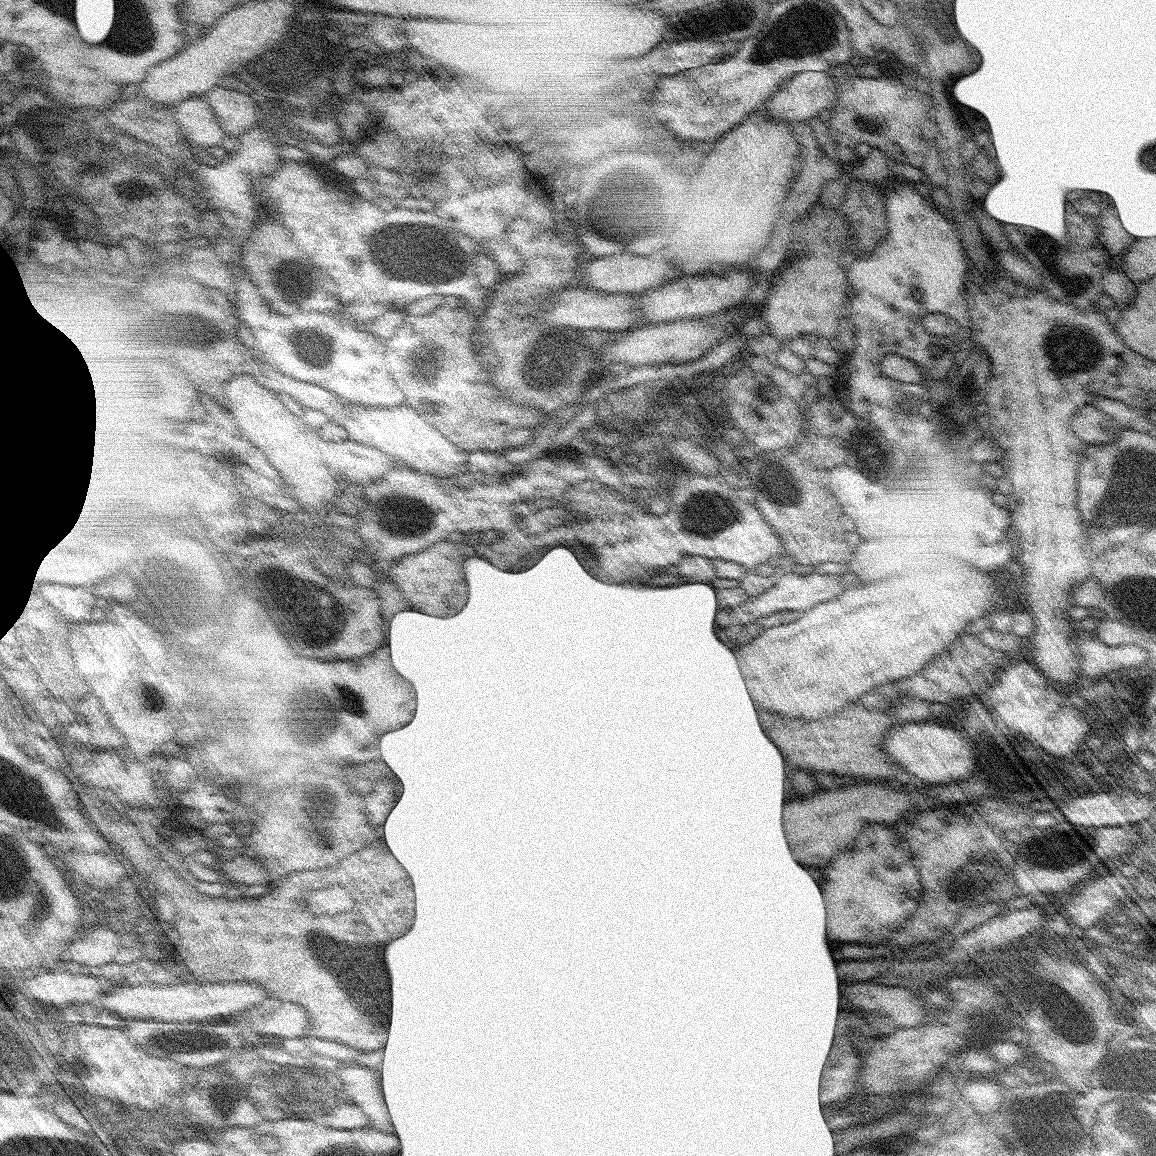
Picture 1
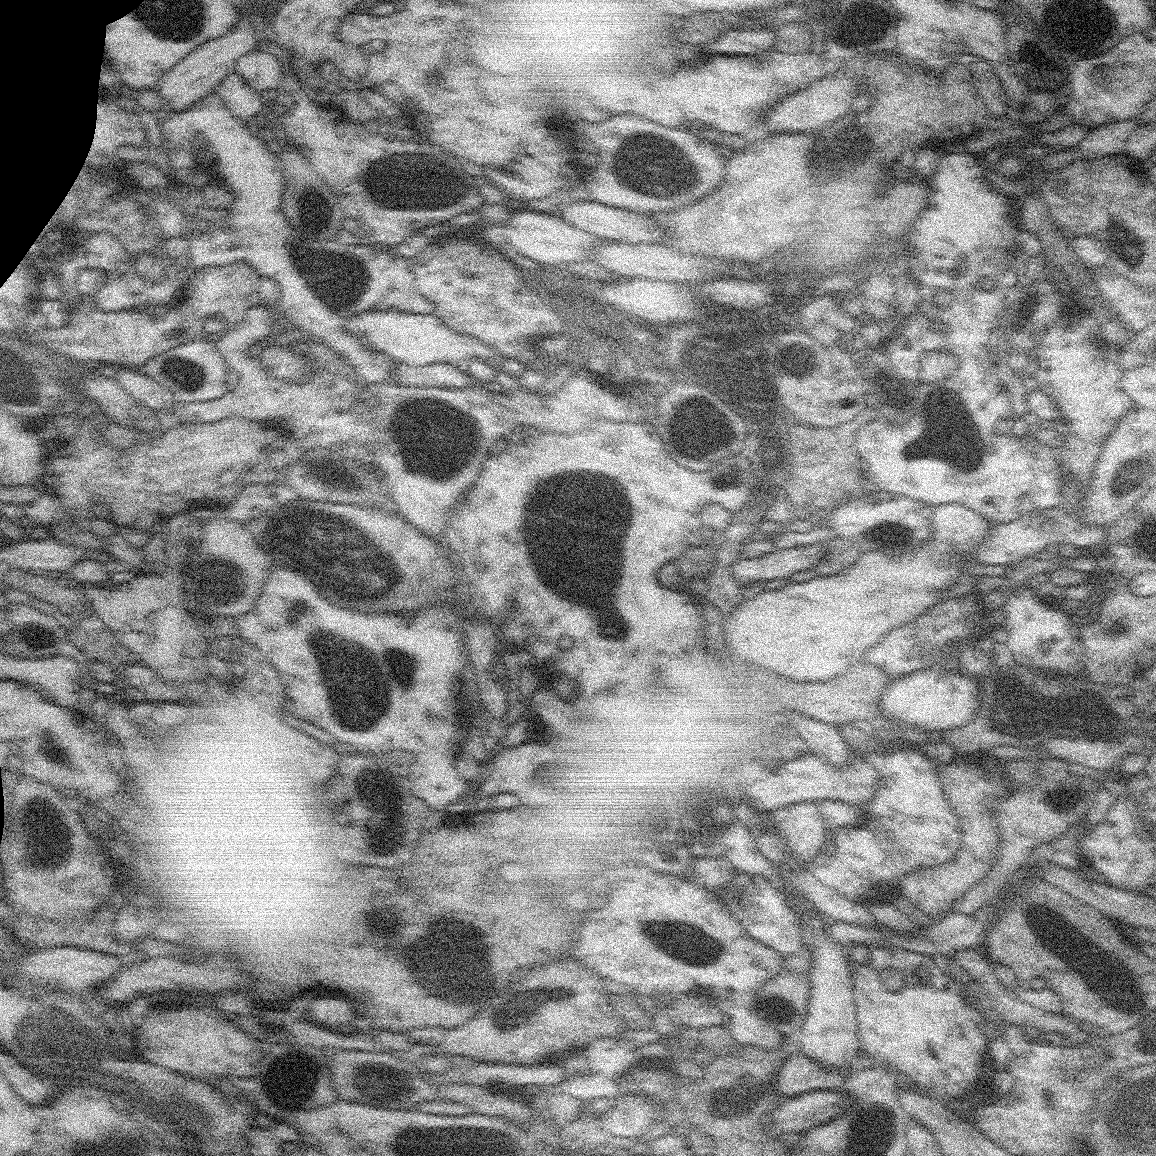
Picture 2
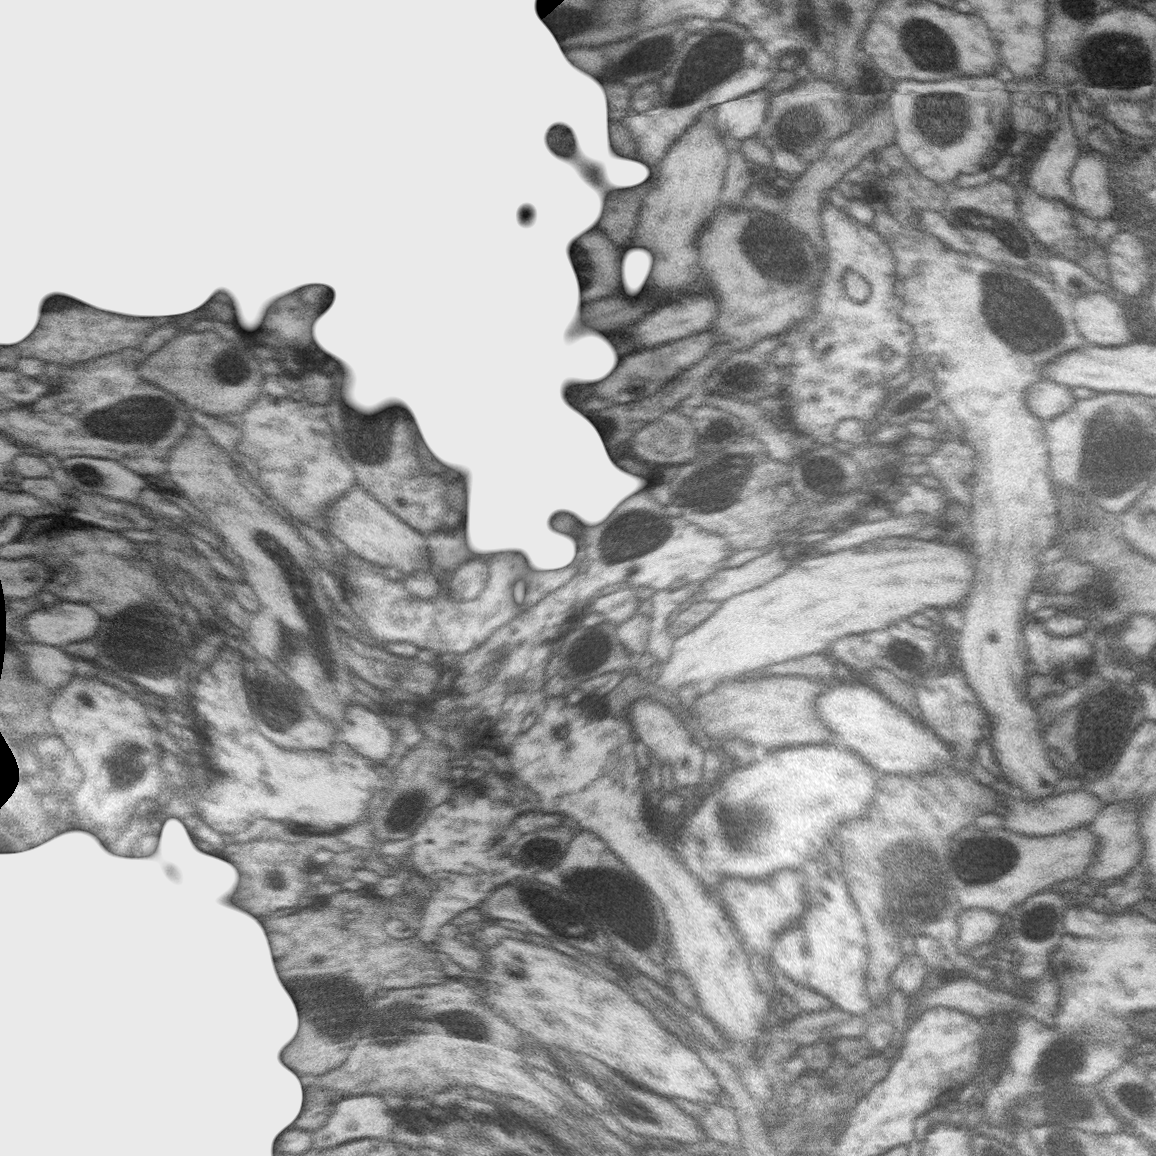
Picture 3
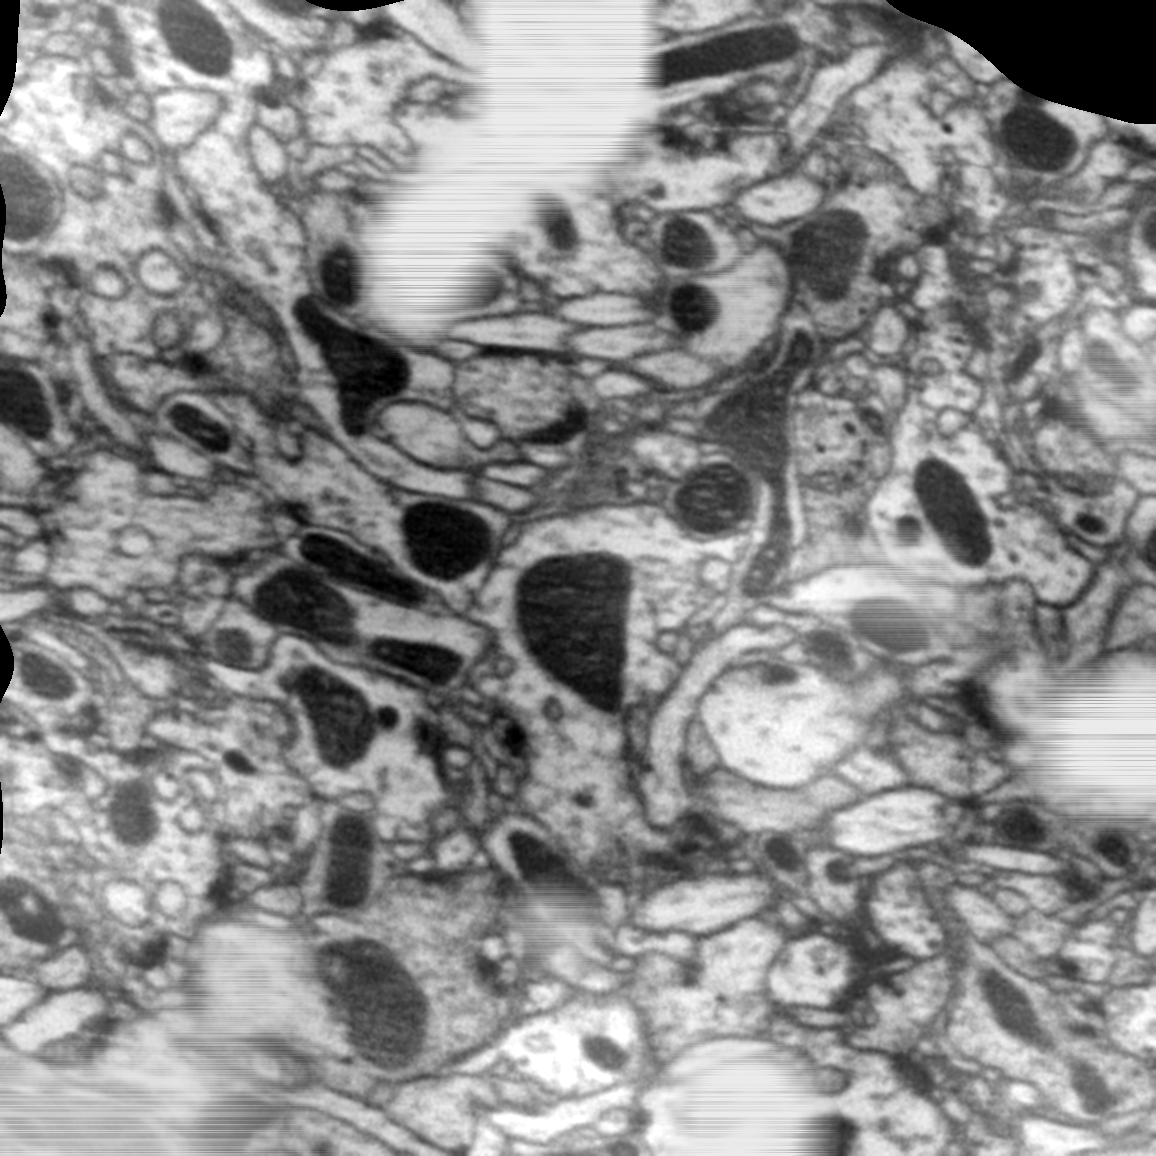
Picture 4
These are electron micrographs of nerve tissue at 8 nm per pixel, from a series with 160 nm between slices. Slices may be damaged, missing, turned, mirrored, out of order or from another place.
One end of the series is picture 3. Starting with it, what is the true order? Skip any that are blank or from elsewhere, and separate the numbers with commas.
3, 1, 2, 4

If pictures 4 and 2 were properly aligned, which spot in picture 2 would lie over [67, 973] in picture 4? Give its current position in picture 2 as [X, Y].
[111, 940]

